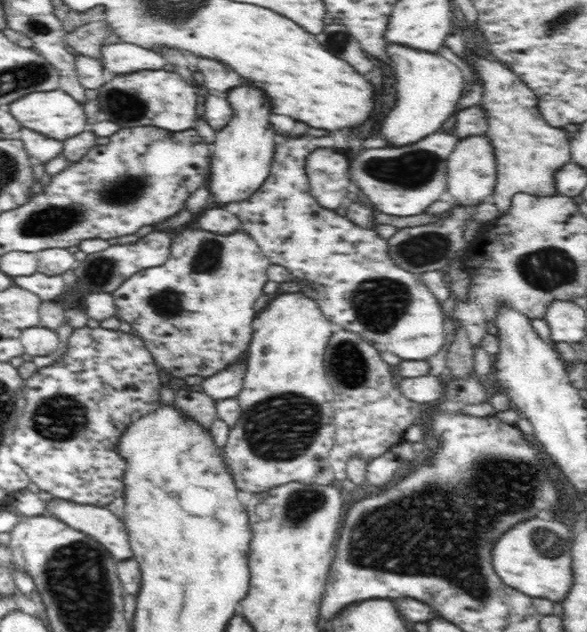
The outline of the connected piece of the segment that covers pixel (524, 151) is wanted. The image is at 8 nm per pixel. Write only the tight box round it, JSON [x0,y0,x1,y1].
[471,56,569,213]

